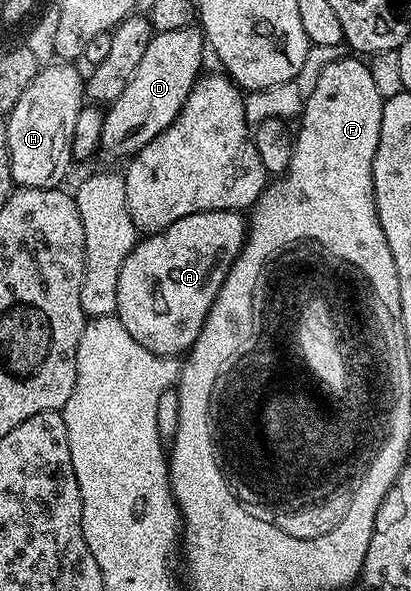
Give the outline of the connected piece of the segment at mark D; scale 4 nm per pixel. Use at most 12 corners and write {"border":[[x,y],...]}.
{"border":[[195,25],[153,33],[100,150],[137,154],[172,125],[201,77]]}

